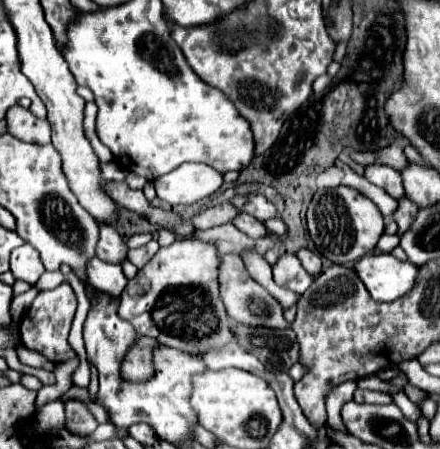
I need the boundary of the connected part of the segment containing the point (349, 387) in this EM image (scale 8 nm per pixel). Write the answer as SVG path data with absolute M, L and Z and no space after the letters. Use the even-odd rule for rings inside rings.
M342 382L336 388L328 390L328 394L326 394L326 412L328 412L328 420L330 420L332 426L336 426L340 430L346 430L344 424L342 424L342 418L340 418L340 408L346 402L352 400L356 388L358 388L356 382Z

